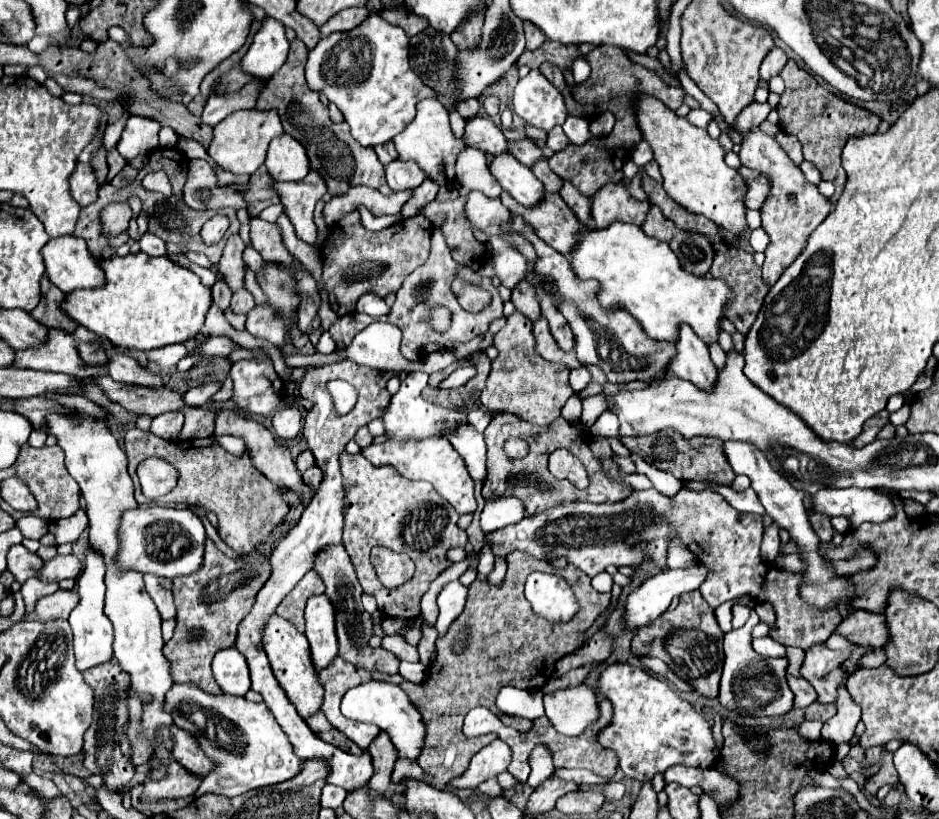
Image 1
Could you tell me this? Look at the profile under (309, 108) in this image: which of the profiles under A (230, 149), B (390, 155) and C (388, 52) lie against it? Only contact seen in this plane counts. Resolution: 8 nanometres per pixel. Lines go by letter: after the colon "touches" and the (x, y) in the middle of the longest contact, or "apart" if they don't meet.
A: touches (277, 113)
B: touches (378, 157)
C: touches (305, 75)

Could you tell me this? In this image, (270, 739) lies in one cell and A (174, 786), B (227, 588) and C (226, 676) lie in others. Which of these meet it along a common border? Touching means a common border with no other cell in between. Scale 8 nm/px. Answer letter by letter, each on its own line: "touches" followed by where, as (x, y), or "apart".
A: touches (200, 785)
B: touches (198, 688)
C: touches (232, 694)

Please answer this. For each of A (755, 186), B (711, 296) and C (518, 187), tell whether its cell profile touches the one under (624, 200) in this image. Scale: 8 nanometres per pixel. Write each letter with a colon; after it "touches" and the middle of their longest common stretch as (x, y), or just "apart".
A: apart
B: touches (616, 221)
C: apart

